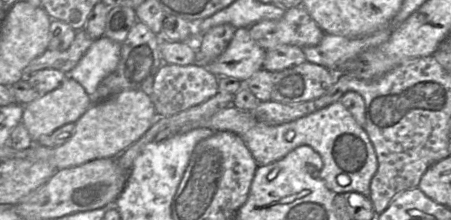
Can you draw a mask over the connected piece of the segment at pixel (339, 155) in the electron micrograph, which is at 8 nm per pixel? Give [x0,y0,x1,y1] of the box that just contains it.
[180,101,378,198]

